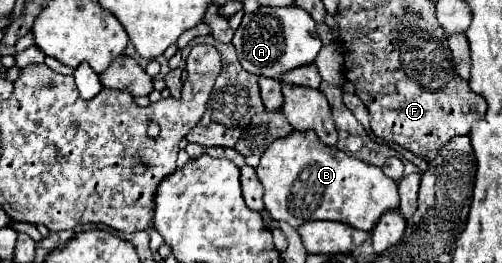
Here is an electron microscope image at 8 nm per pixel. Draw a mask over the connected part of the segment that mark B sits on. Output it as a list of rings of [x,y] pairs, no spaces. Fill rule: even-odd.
[[[293,131],[289,137],[273,141],[259,161],[257,177],[265,187],[265,209],[269,215],[275,221],[287,221],[295,229],[305,221],[327,219],[373,231],[385,213],[399,211],[399,191],[393,179],[385,177],[379,167],[321,143],[315,131]],[[293,183],[295,207],[291,203]]]

